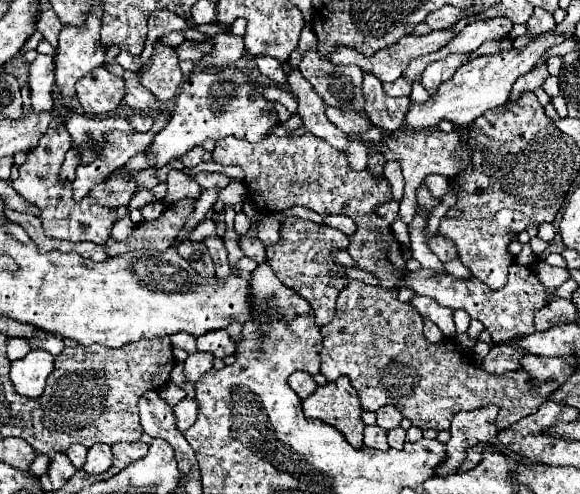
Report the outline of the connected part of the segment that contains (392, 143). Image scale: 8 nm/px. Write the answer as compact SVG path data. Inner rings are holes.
M400 129L400 131L394 131L390 137L384 137L378 145L380 145L386 161L398 161L402 167L406 187L404 187L404 199L400 201L400 219L406 225L416 215L416 193L418 193L418 187L422 185L422 181L426 179L426 175L438 173L438 175L452 179L454 175L460 173L460 169L464 169L464 165L470 163L470 151L468 151L468 147L462 145L458 131L444 133L440 129L422 129L422 131Z

